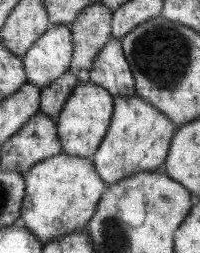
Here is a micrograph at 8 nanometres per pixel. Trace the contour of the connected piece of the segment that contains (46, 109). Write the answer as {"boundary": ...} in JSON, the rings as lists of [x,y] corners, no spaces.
{"boundary":[[[67,70],[66,73],[60,75],[60,78],[52,81],[48,86],[40,87],[39,110],[56,122],[61,108],[76,85],[76,77]]]}

